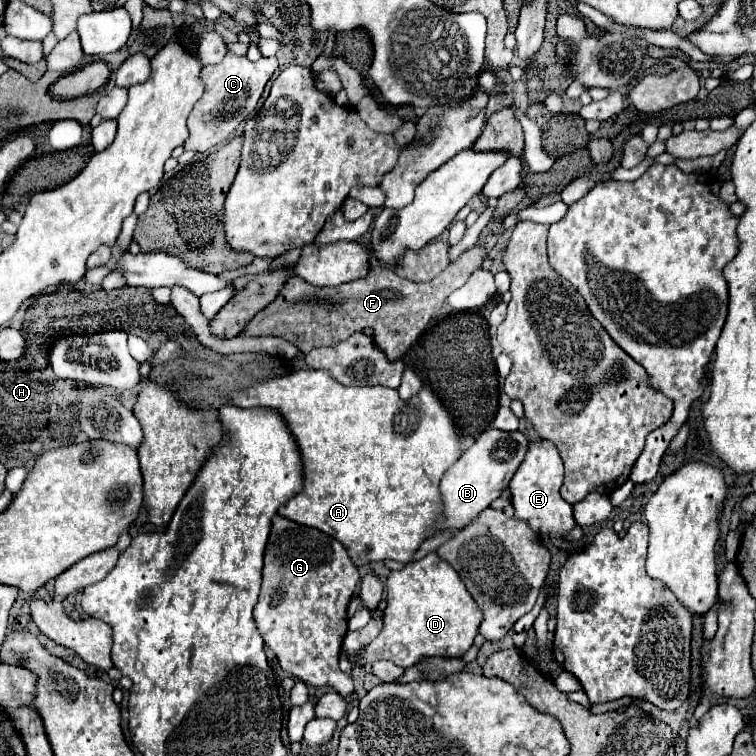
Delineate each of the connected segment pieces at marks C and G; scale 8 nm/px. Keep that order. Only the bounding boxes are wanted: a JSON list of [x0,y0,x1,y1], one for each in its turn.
[[184,51,278,151],[254,515,358,695]]

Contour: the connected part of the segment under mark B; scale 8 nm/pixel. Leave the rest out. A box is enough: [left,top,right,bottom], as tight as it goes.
[440,429,528,529]

